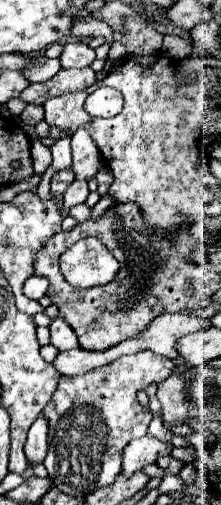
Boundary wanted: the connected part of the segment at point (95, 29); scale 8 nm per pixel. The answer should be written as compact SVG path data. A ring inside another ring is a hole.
M92 16L78 18L72 22L70 36L74 38L94 38L94 36L104 36L106 42L112 42L112 28L108 24L102 24L100 20L92 20Z

